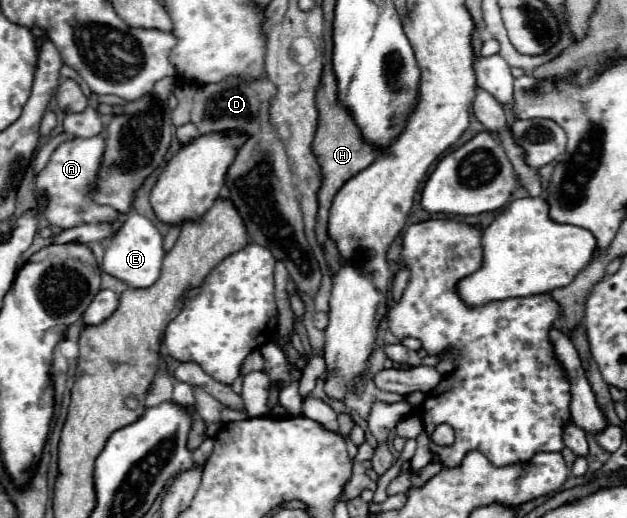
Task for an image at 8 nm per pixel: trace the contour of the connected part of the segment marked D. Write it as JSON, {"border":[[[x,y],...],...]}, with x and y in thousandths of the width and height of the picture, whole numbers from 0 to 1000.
{"border":[[[424,141],[408,156],[392,156],[386,149],[360,149],[348,160],[322,164],[309,183],[306,237],[316,245],[322,261],[332,253],[357,253],[357,249],[383,249],[399,261],[396,276],[389,276],[389,284],[380,292],[360,338],[367,384],[376,392],[396,438],[402,469],[427,477],[434,492],[456,512],[463,535],[472,546],[472,558],[478,566],[501,573],[514,546],[514,523],[485,450],[482,407],[466,365],[456,288],[434,261],[427,222],[434,176],[440,176],[440,168],[434,164]]]}

